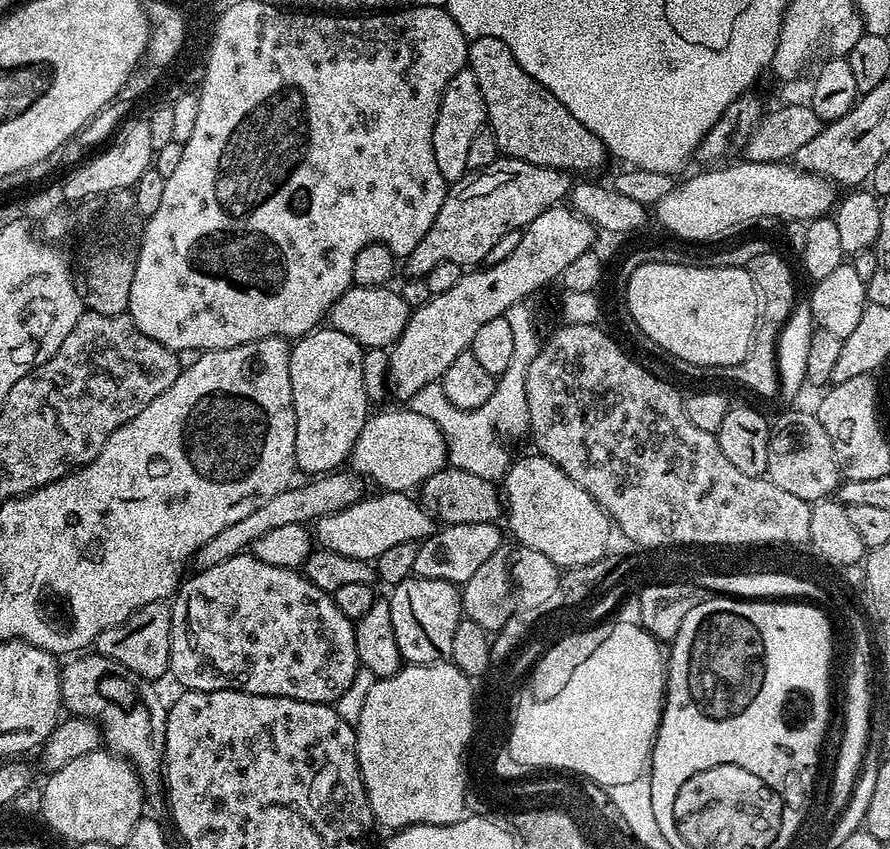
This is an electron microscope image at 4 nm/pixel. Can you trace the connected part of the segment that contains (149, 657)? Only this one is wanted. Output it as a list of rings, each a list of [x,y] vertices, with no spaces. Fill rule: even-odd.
[[[159,600],[142,606],[126,622],[100,633],[94,648],[97,653],[111,660],[117,660],[126,670],[142,680],[159,681],[159,676],[169,671],[170,638],[172,637],[171,603]]]

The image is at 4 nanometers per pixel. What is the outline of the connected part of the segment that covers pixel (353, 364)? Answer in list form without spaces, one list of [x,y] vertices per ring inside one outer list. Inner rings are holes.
[[[320,326],[301,336],[290,348],[290,390],[296,415],[296,467],[301,473],[327,474],[335,472],[340,464],[352,455],[354,442],[358,442],[358,434],[362,434],[362,426],[366,426],[370,415],[370,401],[366,394],[366,386],[362,378],[362,358],[365,349],[361,348],[354,338],[342,334],[331,326]]]

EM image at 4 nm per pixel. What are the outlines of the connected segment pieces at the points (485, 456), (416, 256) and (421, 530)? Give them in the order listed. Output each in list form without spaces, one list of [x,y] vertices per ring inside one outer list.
[[[521,302],[510,306],[508,321],[514,330],[514,358],[510,358],[510,366],[496,382],[494,394],[490,394],[490,402],[478,406],[474,410],[455,408],[446,398],[443,387],[439,383],[427,384],[414,394],[410,401],[411,411],[422,414],[422,418],[430,418],[442,430],[448,443],[448,459],[451,467],[461,468],[470,474],[478,474],[478,478],[499,481],[510,467],[508,448],[502,441],[507,436],[520,436],[529,431],[528,403],[526,402],[526,372],[530,362],[538,354],[542,336],[536,333],[536,316]]]
[[[499,157],[489,169],[447,189],[442,210],[438,210],[438,218],[434,218],[434,226],[426,230],[426,238],[422,238],[403,261],[403,271],[405,268],[409,277],[423,278],[438,266],[438,262],[449,260],[461,266],[476,266],[487,261],[487,256],[503,236],[524,229],[538,218],[538,214],[542,214],[542,210],[557,207],[563,201],[560,199],[571,193],[573,183],[569,173],[559,172],[556,168]]]
[[[381,491],[380,496],[365,495],[354,506],[321,516],[314,524],[314,540],[319,547],[329,548],[334,554],[375,562],[390,546],[398,542],[417,542],[437,531],[438,524],[431,512],[406,492]]]

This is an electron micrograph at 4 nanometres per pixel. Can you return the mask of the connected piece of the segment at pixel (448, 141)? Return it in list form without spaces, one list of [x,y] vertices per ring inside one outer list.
[[[465,66],[461,72],[454,74],[454,78],[450,78],[438,106],[438,118],[434,122],[434,162],[438,162],[438,174],[442,174],[445,182],[460,182],[469,175],[466,157],[470,151],[470,142],[474,134],[478,134],[484,127],[486,117],[482,90],[478,90],[478,78],[474,78],[472,71]]]

